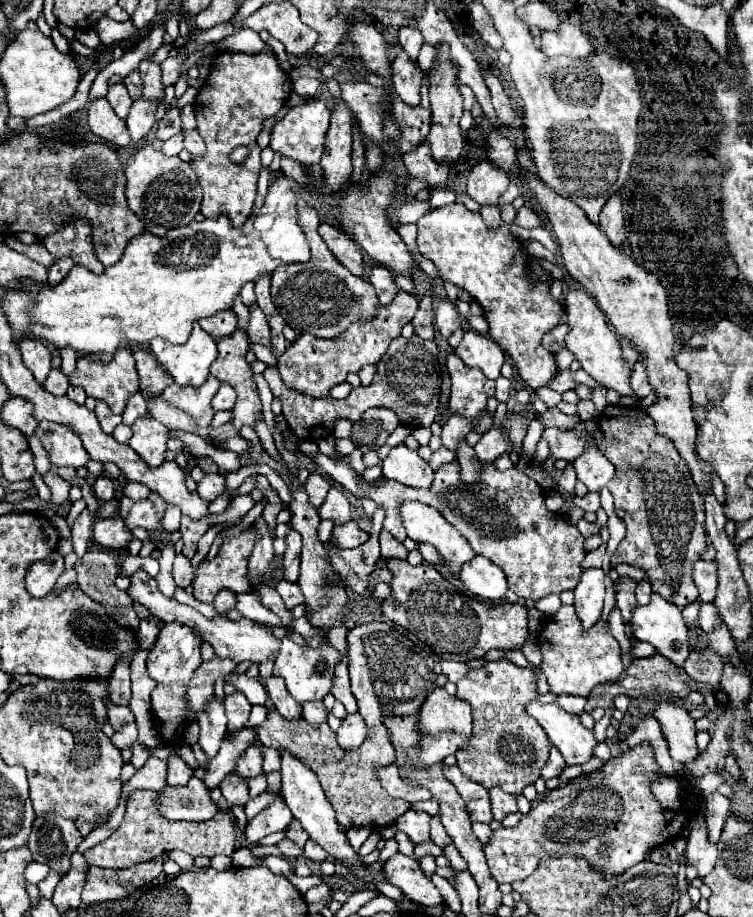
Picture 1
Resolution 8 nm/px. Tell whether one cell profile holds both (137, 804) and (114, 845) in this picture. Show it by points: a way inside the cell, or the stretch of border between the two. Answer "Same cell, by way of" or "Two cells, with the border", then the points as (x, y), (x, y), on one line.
Same cell, by way of (131, 811)

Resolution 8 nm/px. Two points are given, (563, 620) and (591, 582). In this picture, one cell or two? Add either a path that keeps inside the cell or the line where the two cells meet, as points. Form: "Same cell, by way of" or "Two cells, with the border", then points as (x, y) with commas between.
Two cells, with the border (574, 604), (577, 616), (580, 618), (581, 621), (581, 626), (585, 630), (591, 629), (594, 625), (596, 625), (596, 623), (601, 618)

